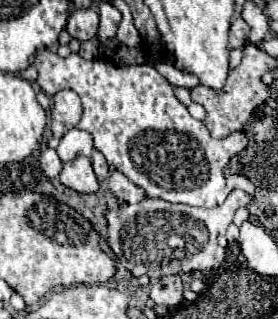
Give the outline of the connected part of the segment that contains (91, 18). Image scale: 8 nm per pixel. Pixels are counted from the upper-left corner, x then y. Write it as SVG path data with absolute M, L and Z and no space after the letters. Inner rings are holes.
M92 8L84 10L72 10L66 26L68 34L80 42L92 40L98 32L98 12Z

